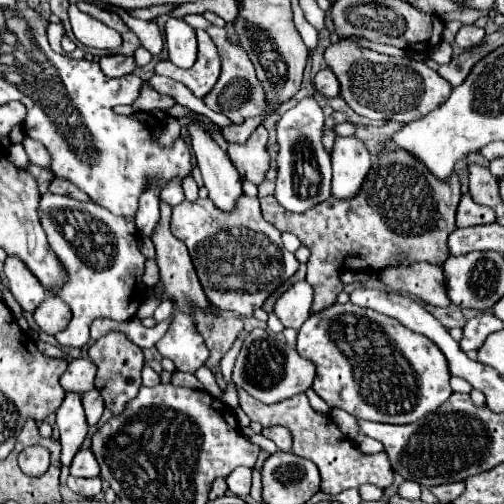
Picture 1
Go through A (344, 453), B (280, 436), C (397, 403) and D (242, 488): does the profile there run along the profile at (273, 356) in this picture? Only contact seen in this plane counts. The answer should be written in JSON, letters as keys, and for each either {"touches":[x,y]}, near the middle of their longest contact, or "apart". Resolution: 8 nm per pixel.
{"A":{"touches":[267,403]},"B":"apart","C":{"touches":[310,361]},"D":"apart"}

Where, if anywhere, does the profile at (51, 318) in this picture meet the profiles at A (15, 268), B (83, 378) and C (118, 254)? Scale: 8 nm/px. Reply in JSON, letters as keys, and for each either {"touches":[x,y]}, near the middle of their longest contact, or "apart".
{"A":{"touches":[39,303]},"B":"apart","C":{"touches":[70,313]}}

